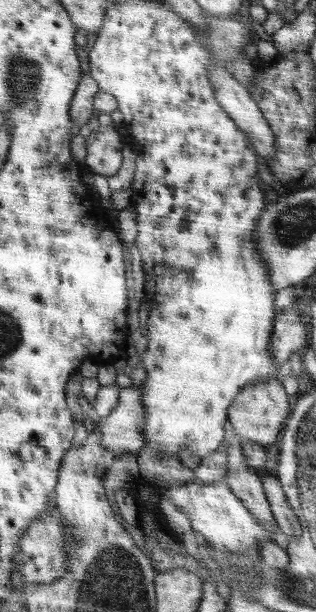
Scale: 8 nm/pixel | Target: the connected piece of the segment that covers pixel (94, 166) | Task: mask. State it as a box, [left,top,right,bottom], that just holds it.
[88,126,127,177]

